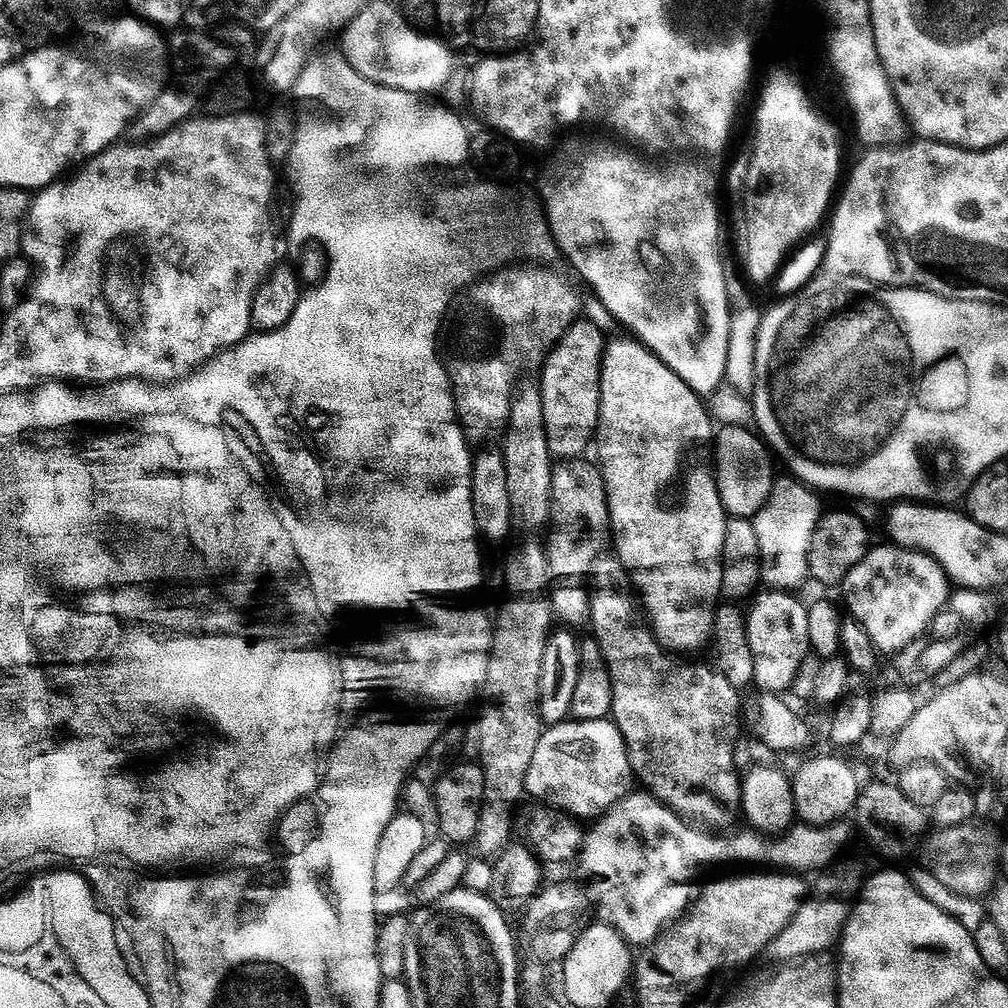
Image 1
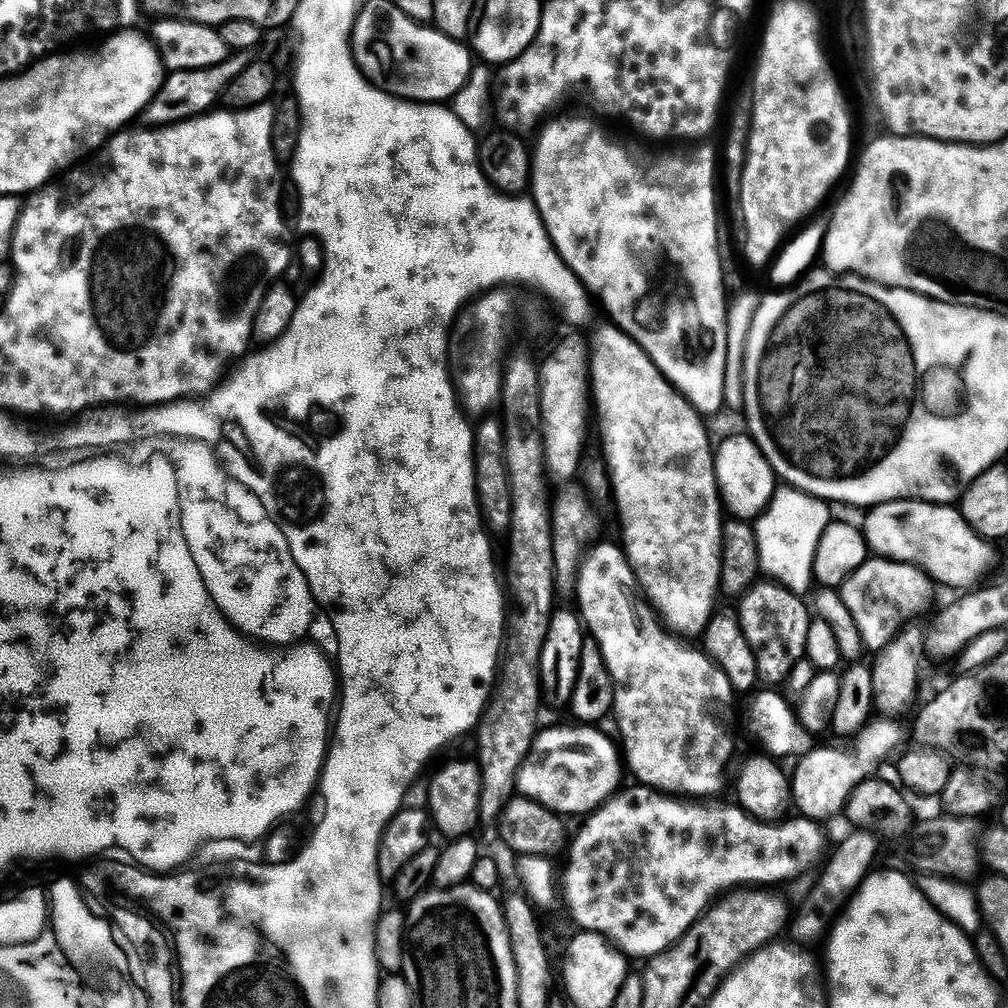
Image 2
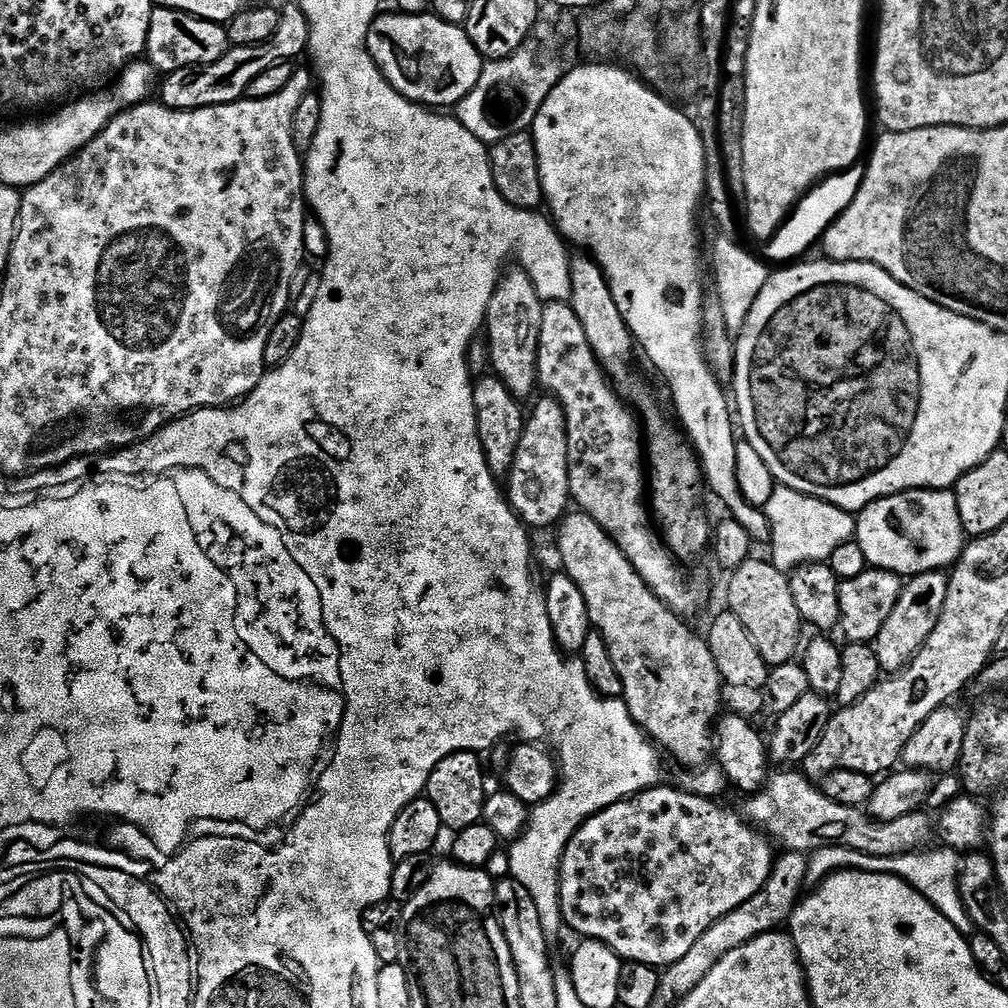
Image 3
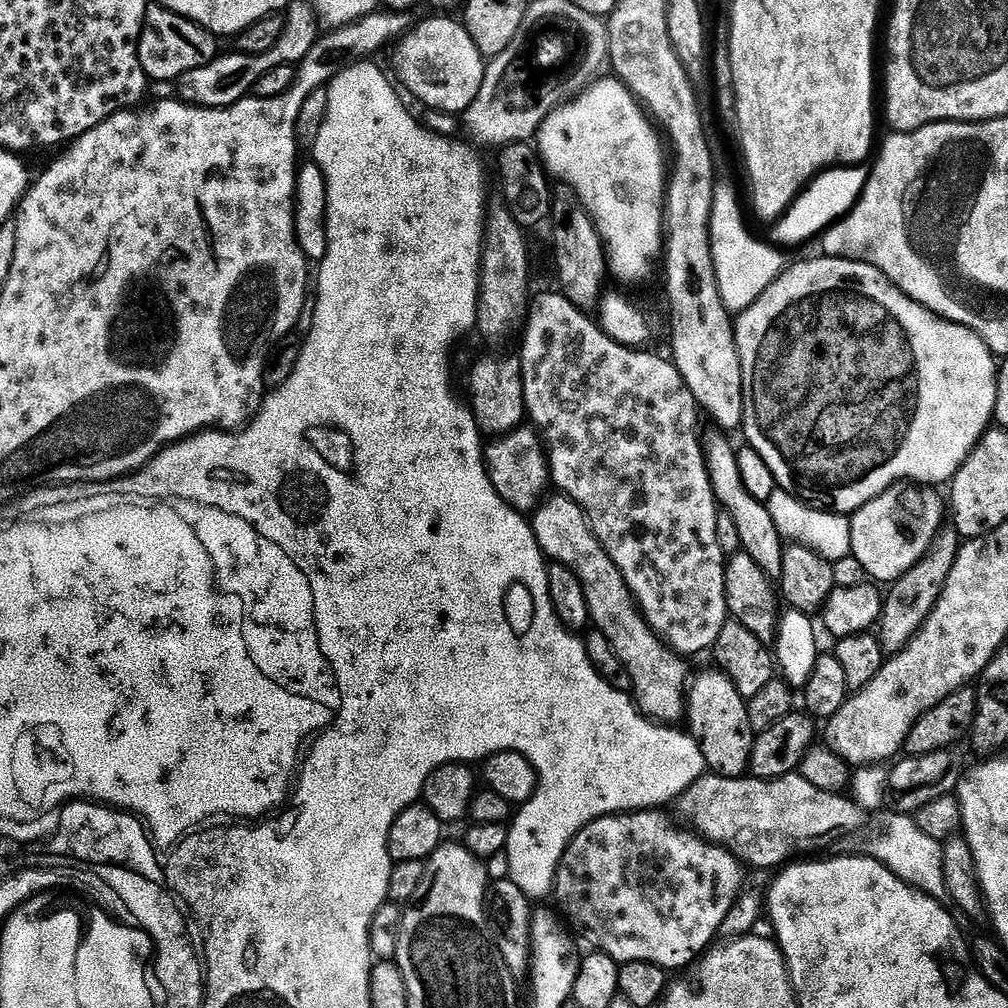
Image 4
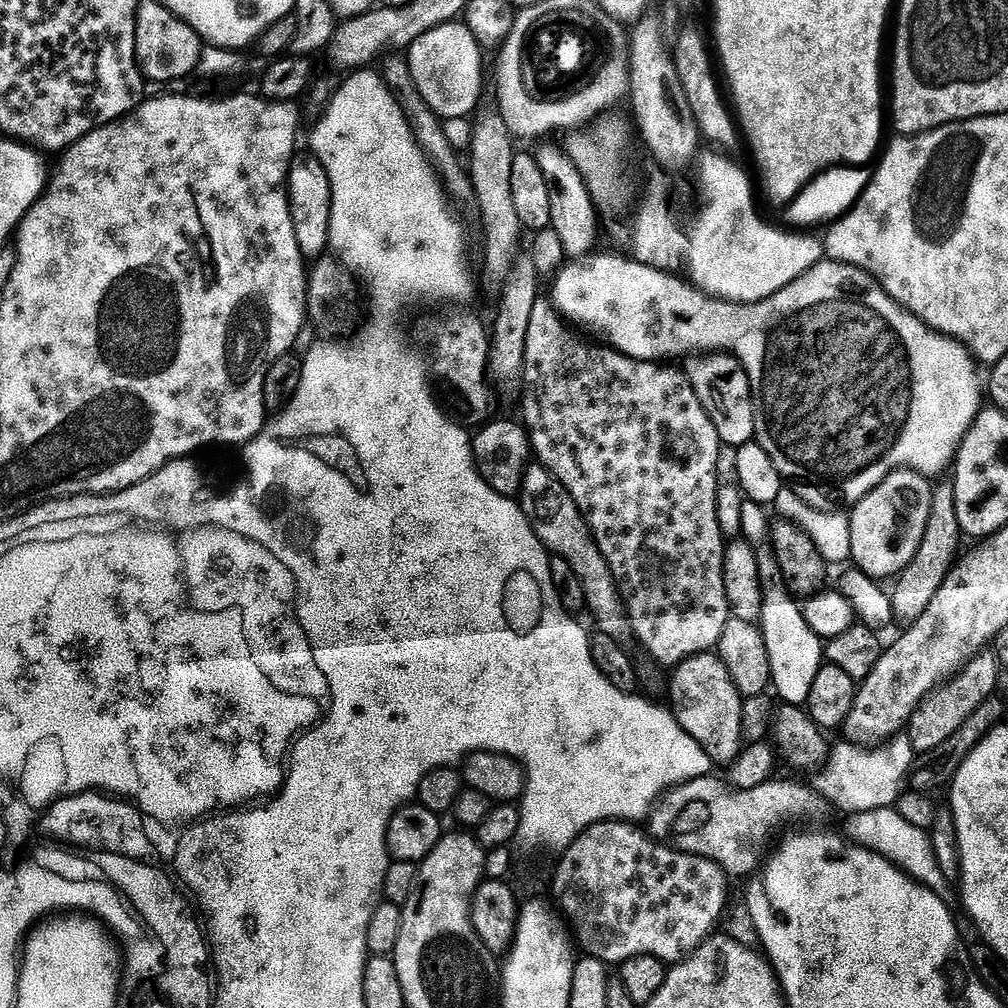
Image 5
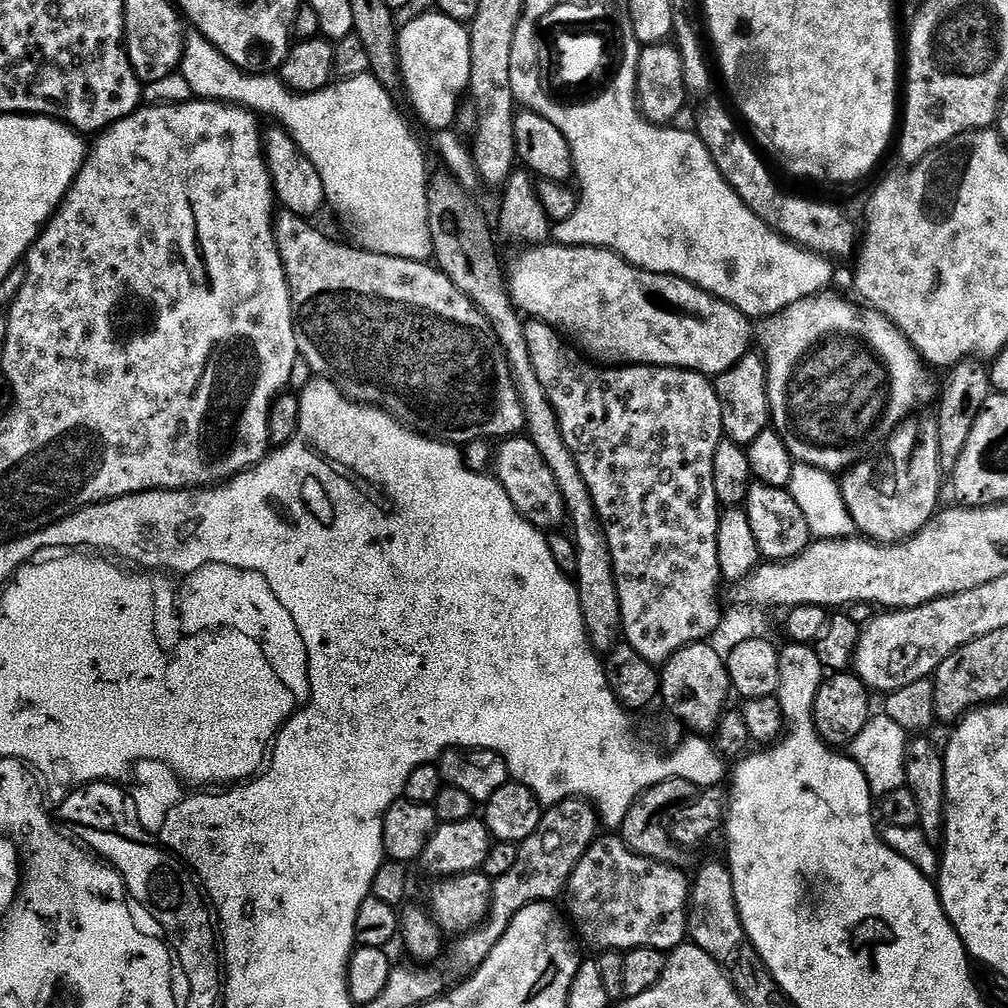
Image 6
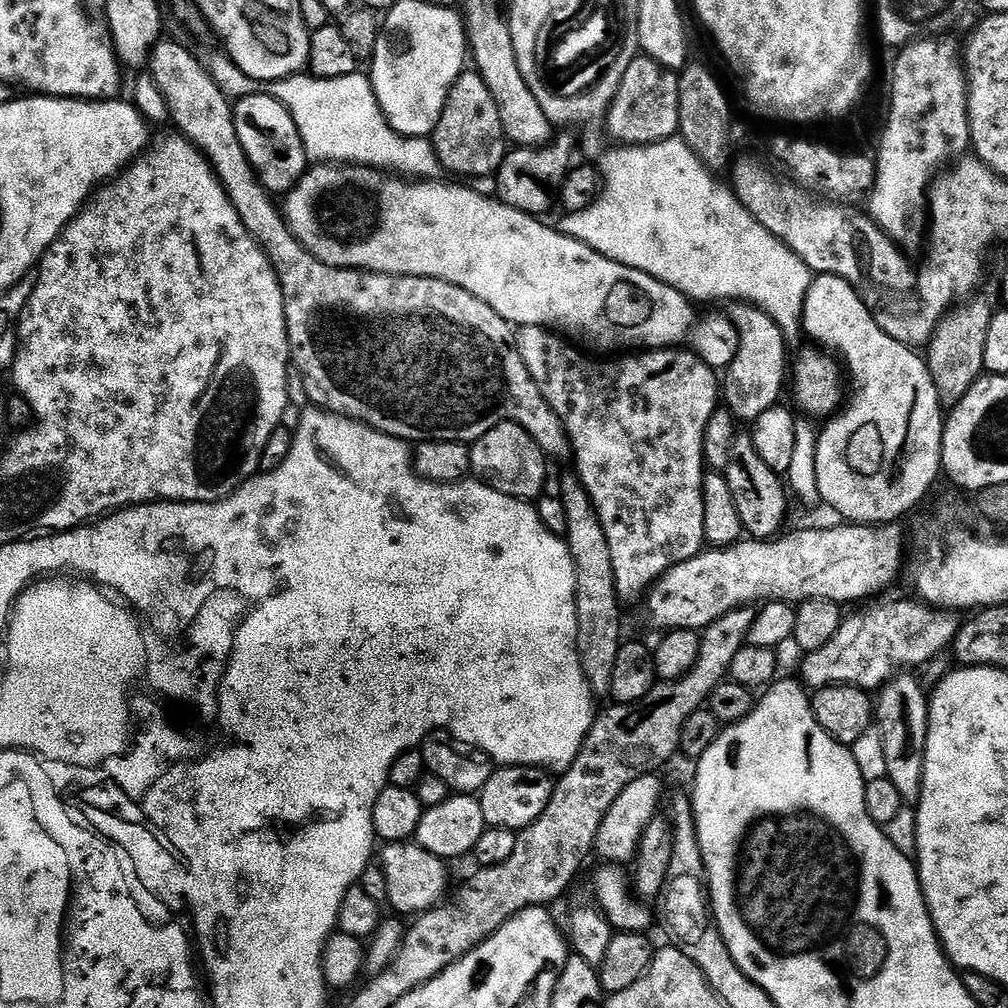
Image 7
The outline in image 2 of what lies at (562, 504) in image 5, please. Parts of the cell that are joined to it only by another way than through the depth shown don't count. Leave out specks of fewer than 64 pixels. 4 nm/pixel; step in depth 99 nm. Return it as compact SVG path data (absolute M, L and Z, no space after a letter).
M600 544L597 548L590 547L587 549L586 555L581 559L578 571L578 579L576 584L576 596L580 599L578 612L582 617L583 623L586 625L587 631L590 633L591 639L598 642L598 646L602 650L602 658L606 662L606 666L610 670L610 674L616 683L616 707L614 716L616 724L620 727L620 734L624 738L623 751L626 753L626 764L632 767L632 772L637 776L639 783L646 788L655 788L657 792L665 794L679 794L684 798L708 798L711 792L716 792L720 788L720 779L724 776L724 771L728 768L728 763L732 760L732 751L736 748L736 736L732 733L732 723L736 720L736 700L737 693L733 692L730 686L730 678L726 678L726 674L722 674L722 670L712 659L708 657L708 653L699 647L691 648L690 645L684 644L680 648L680 644L675 640L677 637L666 627L663 619L658 615L655 607L646 599L643 591L638 587L636 575L632 569L632 563L625 556L623 547L612 544Z

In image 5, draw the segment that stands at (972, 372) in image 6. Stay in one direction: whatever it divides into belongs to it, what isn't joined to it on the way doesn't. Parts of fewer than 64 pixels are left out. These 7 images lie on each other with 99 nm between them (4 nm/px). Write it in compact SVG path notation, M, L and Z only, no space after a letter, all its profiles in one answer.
M946 476L939 479L933 485L930 516L927 519L926 532L923 534L922 544L915 552L915 556L911 562L901 572L900 576L897 577L895 581L895 584L897 584L894 590L892 589L891 591L893 617L897 621L902 620L905 624L910 624L929 608L934 595L946 583L949 572L953 571L956 562L954 558L958 552L960 540L962 541L962 533L958 526L957 506L954 505L954 484L952 478Z

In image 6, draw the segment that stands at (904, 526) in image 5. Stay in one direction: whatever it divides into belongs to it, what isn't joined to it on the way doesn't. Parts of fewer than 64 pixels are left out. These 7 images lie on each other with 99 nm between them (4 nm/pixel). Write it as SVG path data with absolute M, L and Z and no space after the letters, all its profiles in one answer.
M907 424L897 427L891 437L893 440L888 452L892 455L892 473L886 477L886 491L876 492L876 482L872 482L872 492L868 492L868 496L844 496L846 510L856 524L856 532L877 544L894 544L908 539L938 510L936 503L940 500L942 473L936 429Z

